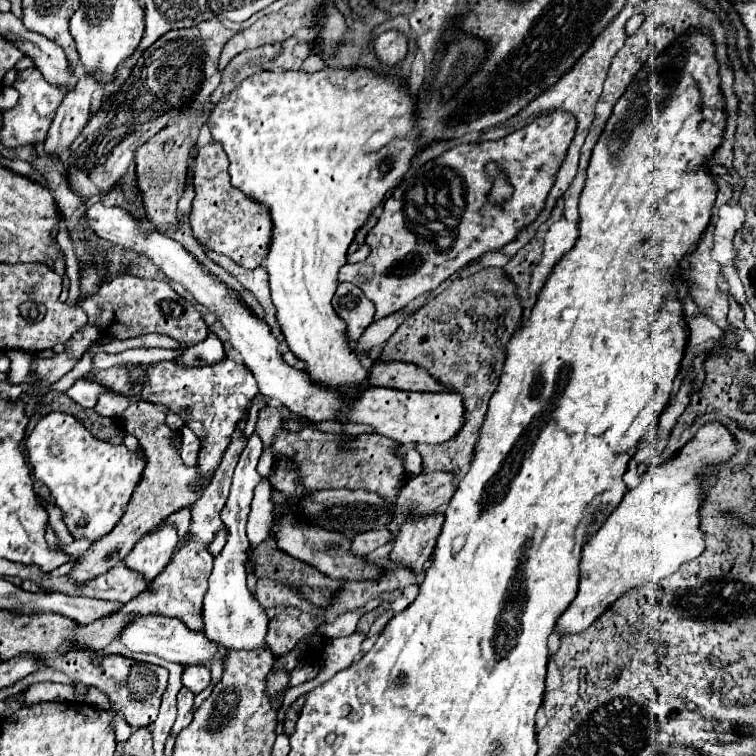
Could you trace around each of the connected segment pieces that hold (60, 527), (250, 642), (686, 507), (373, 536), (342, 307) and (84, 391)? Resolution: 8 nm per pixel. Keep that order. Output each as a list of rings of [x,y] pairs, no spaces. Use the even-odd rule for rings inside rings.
[[[42,500],[42,504],[44,504],[44,508],[46,508],[46,510],[48,510],[48,514],[50,514],[48,522],[50,522],[50,526],[52,526],[52,530],[54,530],[54,534],[56,534],[56,538],[58,538],[60,542],[64,542],[64,544],[74,542],[74,538],[70,536],[70,532],[68,532],[68,528],[66,528],[66,524],[64,524],[64,520],[62,520],[62,512],[60,512],[52,502]]]
[[[252,434],[242,456],[240,456],[240,462],[234,470],[230,496],[222,510],[222,522],[228,528],[228,542],[226,542],[224,550],[214,558],[214,570],[208,578],[208,592],[206,592],[204,604],[202,604],[204,634],[208,634],[208,638],[220,642],[222,646],[228,646],[230,650],[256,650],[256,648],[268,650],[266,632],[268,632],[270,618],[266,616],[266,610],[258,604],[258,600],[252,596],[252,592],[248,590],[246,570],[244,570],[244,558],[246,558],[246,548],[248,548],[246,520],[250,514],[252,492],[262,482],[262,476],[256,470],[260,454],[262,454],[262,442],[256,434]]]
[[[720,422],[706,424],[676,458],[650,468],[642,482],[624,494],[624,498],[650,500],[648,504],[620,504],[604,526],[588,538],[582,550],[578,594],[556,626],[560,636],[584,632],[628,588],[644,582],[660,582],[676,572],[680,564],[702,554],[704,538],[698,514],[698,502],[702,498],[700,476],[708,474],[710,466],[726,462],[736,450],[736,438]]]
[[[380,530],[380,532],[362,532],[356,534],[352,538],[352,554],[354,556],[366,556],[368,552],[376,550],[378,546],[384,546],[390,540],[390,532],[388,530]]]
[[[350,282],[338,284],[338,292],[334,294],[332,306],[336,314],[346,322],[348,328],[346,336],[352,342],[358,340],[364,328],[372,322],[372,314],[374,314],[372,302],[368,302],[368,298],[364,298],[364,292],[352,286]]]
[[[76,380],[70,388],[68,388],[68,396],[78,402],[80,406],[84,408],[94,408],[96,406],[96,400],[98,400],[98,394],[102,392],[102,386],[98,382],[92,382],[92,380]]]

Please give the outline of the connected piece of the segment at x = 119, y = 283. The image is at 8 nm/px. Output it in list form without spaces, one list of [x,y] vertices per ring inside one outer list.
[[[116,276],[110,282],[100,282],[94,294],[84,296],[78,306],[88,314],[90,326],[104,326],[102,334],[116,336],[120,340],[144,336],[144,334],[166,334],[180,344],[194,346],[208,338],[208,326],[200,318],[194,306],[180,298],[168,282],[142,280],[134,276]]]

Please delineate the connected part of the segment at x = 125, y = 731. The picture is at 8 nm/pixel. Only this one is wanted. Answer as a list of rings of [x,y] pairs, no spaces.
[[[116,714],[116,716],[114,716],[112,726],[114,726],[114,732],[116,732],[116,740],[118,740],[118,742],[124,742],[126,738],[130,738],[132,728],[122,720],[122,716],[120,716],[120,714]]]

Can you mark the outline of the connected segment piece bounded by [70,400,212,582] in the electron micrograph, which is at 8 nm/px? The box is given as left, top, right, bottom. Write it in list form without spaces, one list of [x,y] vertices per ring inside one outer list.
[[[134,400],[126,408],[124,428],[126,428],[126,432],[130,432],[132,436],[138,438],[140,448],[146,454],[146,468],[144,468],[140,484],[136,486],[136,490],[132,494],[132,502],[128,502],[126,512],[120,518],[120,522],[114,526],[114,530],[108,532],[98,542],[94,542],[94,546],[78,558],[78,564],[70,572],[70,578],[76,578],[76,582],[86,582],[88,578],[94,578],[96,574],[102,574],[104,570],[110,570],[112,566],[116,566],[144,534],[152,532],[172,512],[196,502],[202,496],[208,482],[212,482],[212,478],[209,480],[206,478],[200,486],[196,482],[198,468],[186,468],[182,464],[180,456],[176,454],[176,446],[172,446],[172,430],[164,424],[164,416],[166,416],[164,406],[156,406],[156,404],[144,402],[144,400]]]

